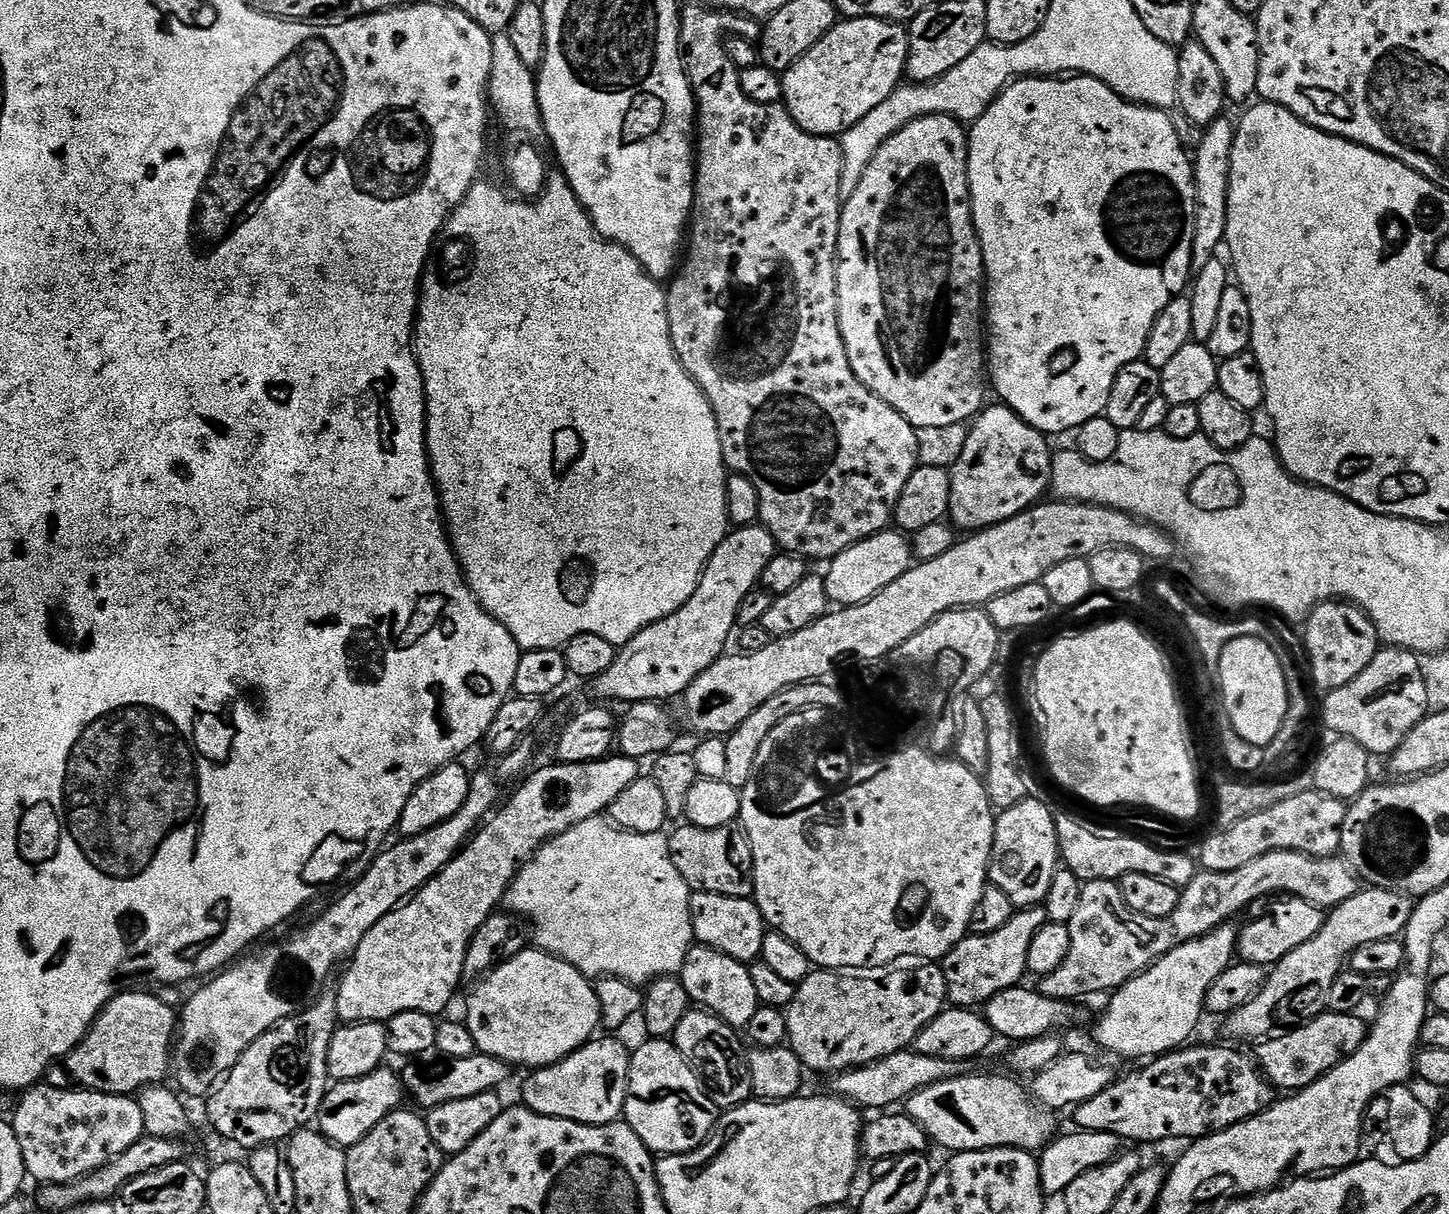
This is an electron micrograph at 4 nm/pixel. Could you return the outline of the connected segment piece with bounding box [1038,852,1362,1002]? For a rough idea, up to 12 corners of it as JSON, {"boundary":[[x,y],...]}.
{"boundary":[[1271,852],[1197,871],[1166,920],[1115,880],[1081,887],[1046,998],[1111,993],[1263,896],[1321,910],[1362,884],[1343,859]]}

